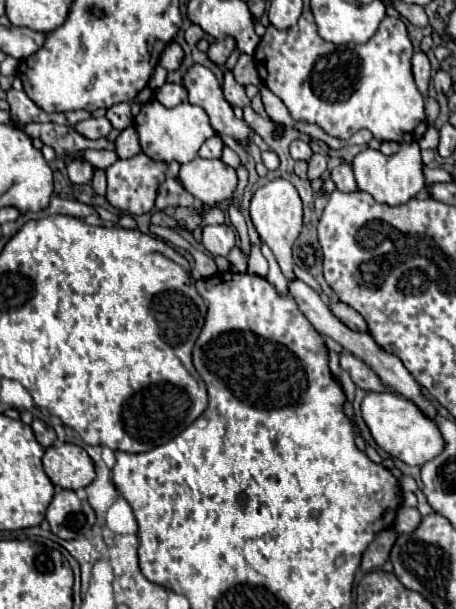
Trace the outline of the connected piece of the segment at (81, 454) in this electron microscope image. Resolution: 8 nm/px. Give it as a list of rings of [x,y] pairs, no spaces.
[[[56,443],[46,449],[42,457],[44,473],[54,487],[82,489],[94,481],[94,463],[88,453],[74,443]]]

